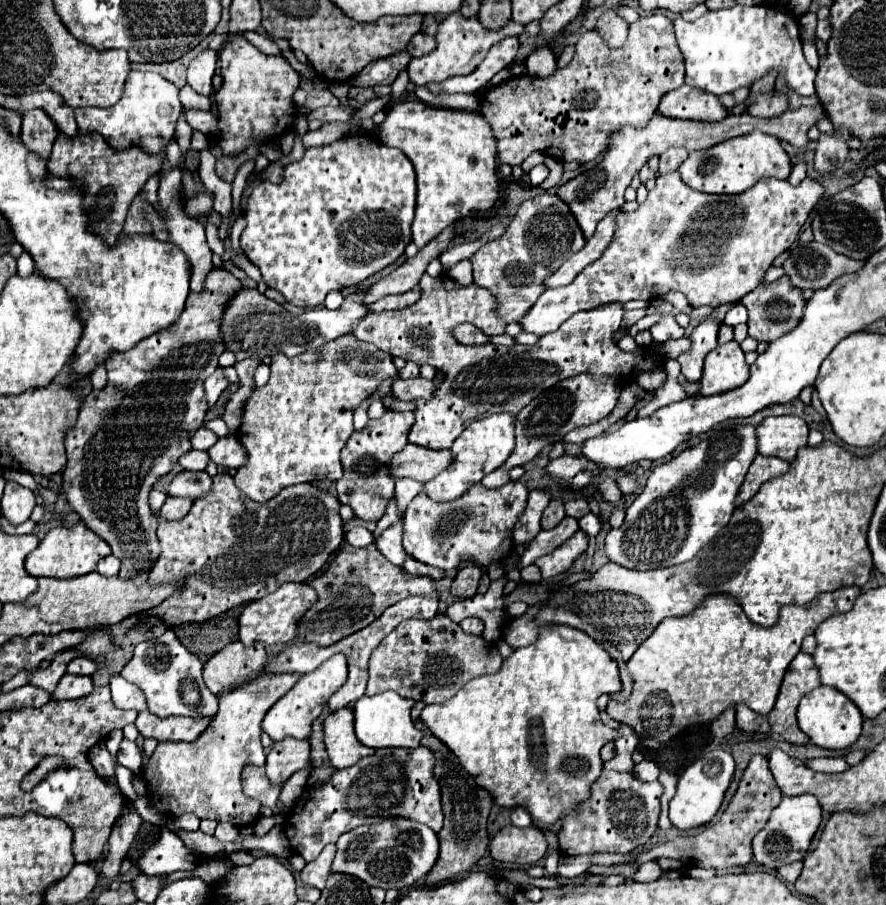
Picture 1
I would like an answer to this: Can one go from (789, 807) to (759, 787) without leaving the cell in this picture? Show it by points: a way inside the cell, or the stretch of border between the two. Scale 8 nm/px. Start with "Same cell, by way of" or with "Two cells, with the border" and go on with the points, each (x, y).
Two cells, with the border (754, 860), (752, 854), (753, 839), (767, 824), (773, 809), (777, 807), (784, 796)

